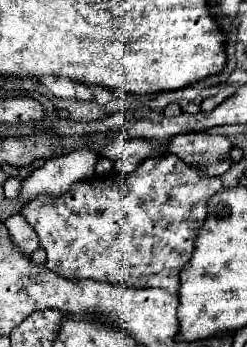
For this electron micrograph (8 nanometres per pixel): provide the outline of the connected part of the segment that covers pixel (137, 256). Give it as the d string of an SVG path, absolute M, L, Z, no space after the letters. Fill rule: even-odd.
M170 152L146 158L132 174L108 174L104 178L82 180L70 186L62 196L40 196L28 202L22 216L30 222L48 252L46 266L64 278L92 278L134 288L164 288L178 292L180 270L190 260L196 232L206 218L206 202L222 190L220 178L206 178L192 166L186 166Z

